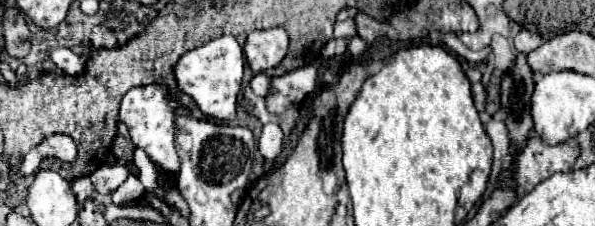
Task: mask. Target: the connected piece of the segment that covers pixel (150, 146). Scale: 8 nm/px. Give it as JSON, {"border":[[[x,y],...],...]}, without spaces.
{"border":[[[141,85],[129,89],[119,105],[119,121],[129,127],[131,140],[149,155],[153,163],[167,173],[179,172],[179,157],[175,151],[175,107],[177,103],[167,101],[159,85]]]}

